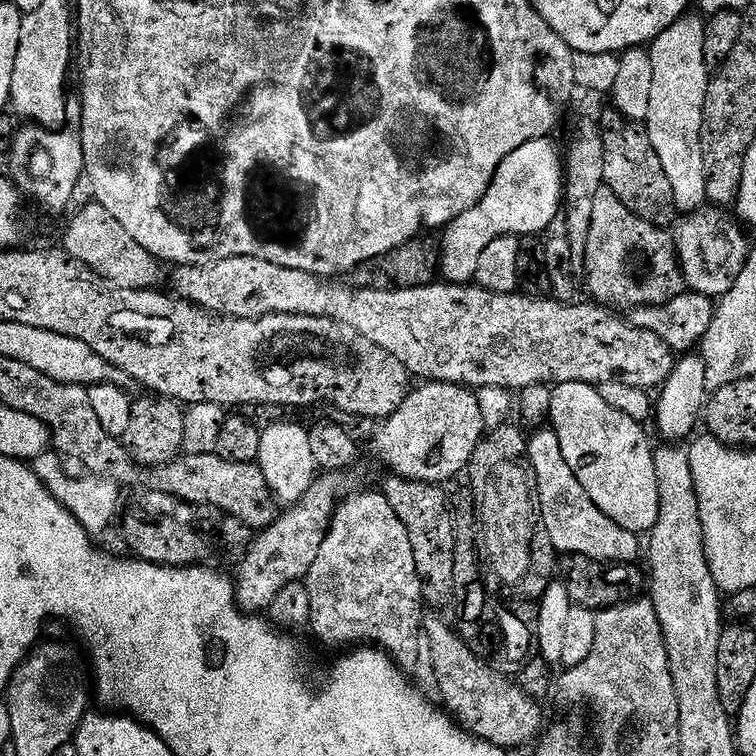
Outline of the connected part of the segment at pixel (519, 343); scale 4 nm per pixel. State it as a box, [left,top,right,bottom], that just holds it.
[172,256,677,390]

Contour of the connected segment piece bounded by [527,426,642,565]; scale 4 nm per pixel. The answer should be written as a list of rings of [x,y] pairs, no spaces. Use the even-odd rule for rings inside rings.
[[[545,426],[535,429],[527,437],[527,442],[530,466],[536,472],[536,498],[541,502],[547,533],[557,553],[584,555],[610,565],[639,561],[639,556],[640,559],[642,556],[641,537],[630,530],[622,530],[618,522],[606,518],[606,514],[602,514],[602,510],[590,502],[590,494],[582,490],[582,482],[574,478],[574,470],[570,470],[562,454],[558,434]]]

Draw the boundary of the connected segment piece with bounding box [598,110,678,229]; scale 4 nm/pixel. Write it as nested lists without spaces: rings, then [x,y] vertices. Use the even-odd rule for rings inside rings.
[[[615,110],[599,117],[598,123],[605,142],[605,185],[614,190],[626,210],[654,226],[671,229],[678,220],[674,189],[670,186],[670,178],[666,178],[666,170],[662,170],[662,161],[654,154],[647,127],[640,122],[625,120]]]

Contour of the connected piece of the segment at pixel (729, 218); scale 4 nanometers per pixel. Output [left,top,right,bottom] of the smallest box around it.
[674,206,750,298]

